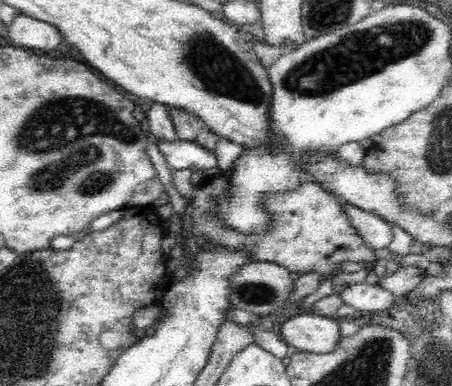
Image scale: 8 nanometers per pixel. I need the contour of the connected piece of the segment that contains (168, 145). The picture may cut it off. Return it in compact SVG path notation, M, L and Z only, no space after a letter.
M175 139L156 141L158 149L171 170L205 170L217 167L213 151L205 149L197 141Z

